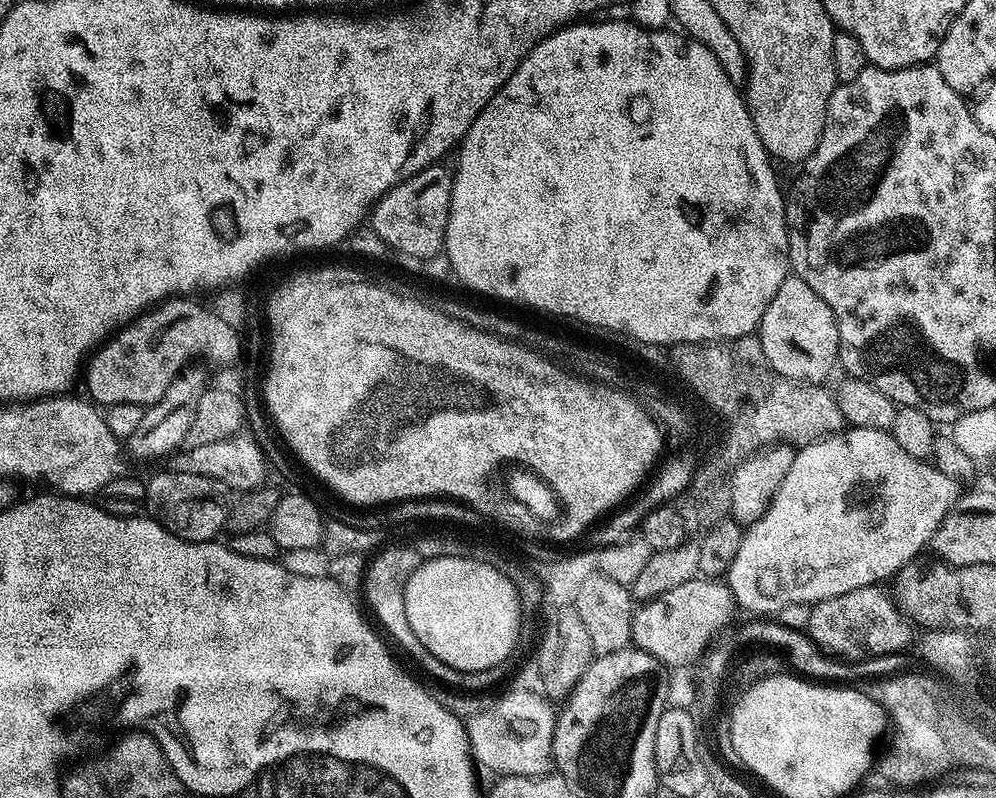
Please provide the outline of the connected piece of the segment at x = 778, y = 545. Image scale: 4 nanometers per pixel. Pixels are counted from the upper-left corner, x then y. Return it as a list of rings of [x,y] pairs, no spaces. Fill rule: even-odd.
[[[845,427],[843,431],[836,432],[824,439],[816,440],[813,444],[801,447],[797,451],[794,462],[782,478],[778,490],[774,494],[771,504],[764,511],[764,516],[758,522],[744,528],[744,537],[738,546],[738,554],[734,554],[732,565],[726,573],[726,583],[732,591],[732,596],[741,609],[748,614],[779,614],[783,608],[791,604],[817,604],[826,598],[838,598],[838,594],[850,594],[850,590],[862,590],[862,586],[888,582],[895,577],[908,564],[917,559],[915,557],[923,548],[927,549],[932,543],[932,536],[940,528],[946,514],[951,512],[958,499],[958,485],[931,463],[914,458],[898,446],[892,437],[891,431],[882,428],[853,428]]]

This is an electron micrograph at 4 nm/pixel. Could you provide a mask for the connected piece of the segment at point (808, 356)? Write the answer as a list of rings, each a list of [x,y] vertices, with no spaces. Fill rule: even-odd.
[[[789,274],[782,282],[782,286],[778,286],[778,294],[770,298],[770,306],[766,306],[766,314],[762,314],[760,319],[758,337],[762,350],[768,352],[776,368],[787,373],[788,376],[807,377],[809,384],[823,385],[827,381],[827,376],[831,374],[832,367],[834,369],[837,367],[840,335],[836,325],[836,316],[830,310],[830,306],[826,306],[823,298],[808,285],[803,275]]]

